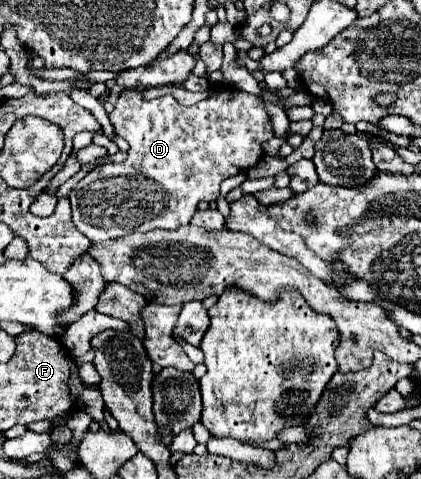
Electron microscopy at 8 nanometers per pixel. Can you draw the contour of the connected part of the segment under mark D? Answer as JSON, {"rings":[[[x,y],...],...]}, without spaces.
{"rings":[[[142,88],[124,90],[110,114],[118,136],[128,140],[128,158],[120,164],[104,164],[84,176],[70,192],[72,224],[90,242],[104,242],[132,232],[150,232],[156,228],[176,230],[190,222],[198,202],[212,202],[220,196],[220,182],[258,164],[262,144],[274,136],[264,100],[236,88],[224,88],[218,94],[194,104],[182,106],[172,94],[154,100],[142,98]]]}

